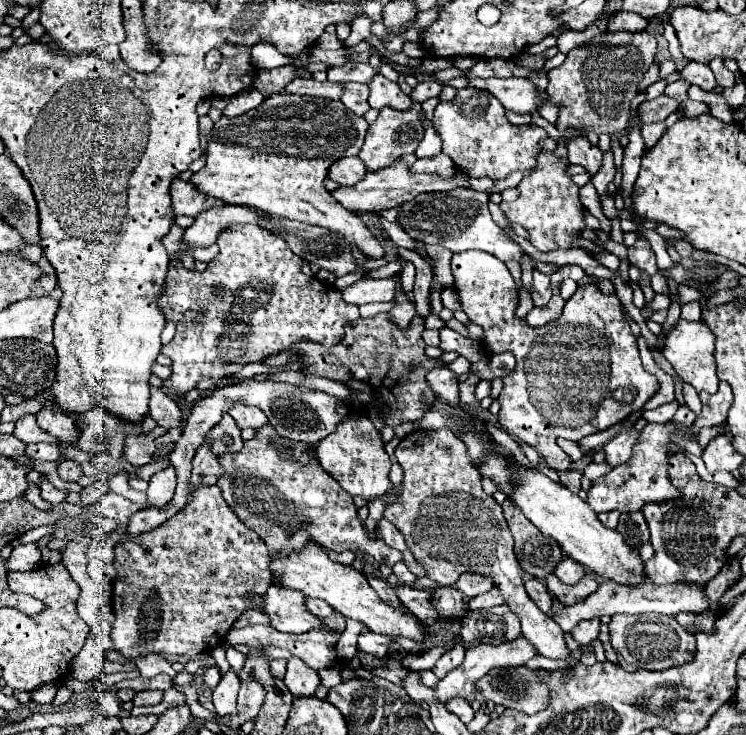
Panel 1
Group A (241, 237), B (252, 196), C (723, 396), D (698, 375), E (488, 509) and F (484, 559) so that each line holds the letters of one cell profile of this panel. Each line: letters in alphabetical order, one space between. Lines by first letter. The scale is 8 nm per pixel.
A
B
C
D
E F

